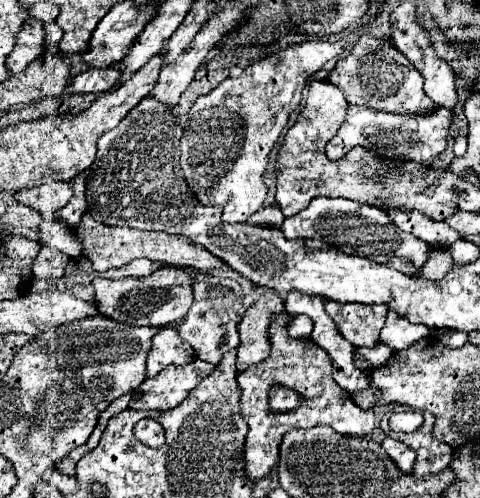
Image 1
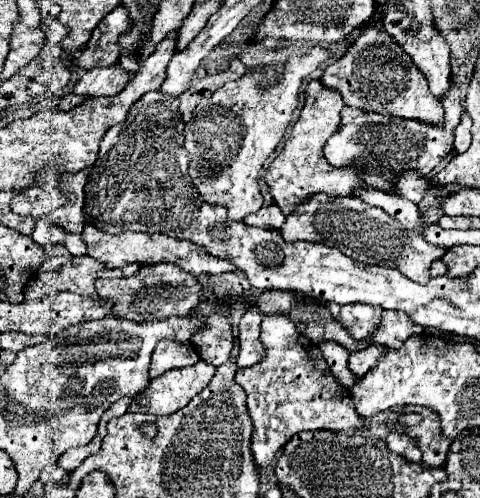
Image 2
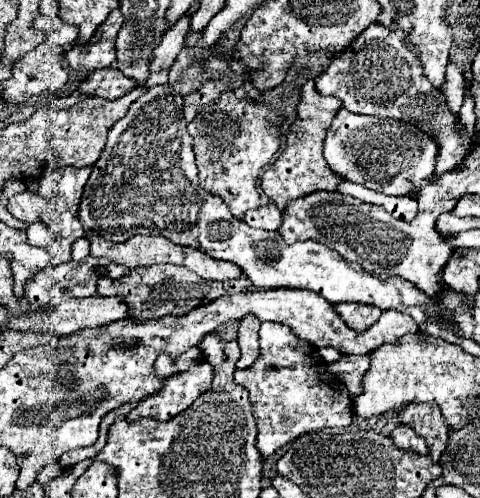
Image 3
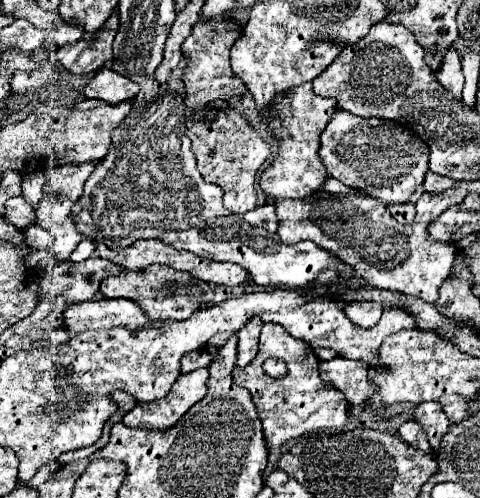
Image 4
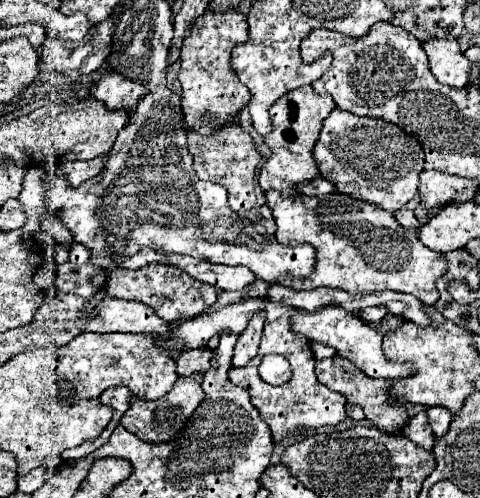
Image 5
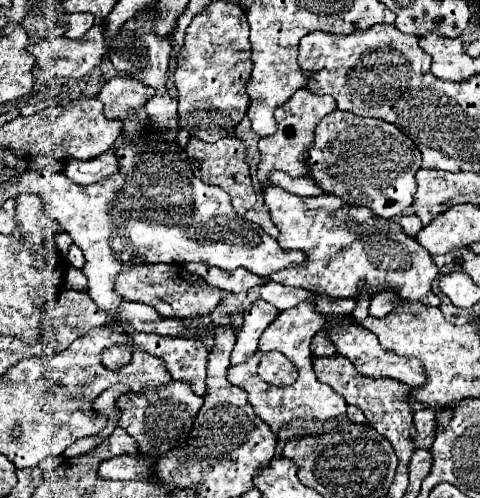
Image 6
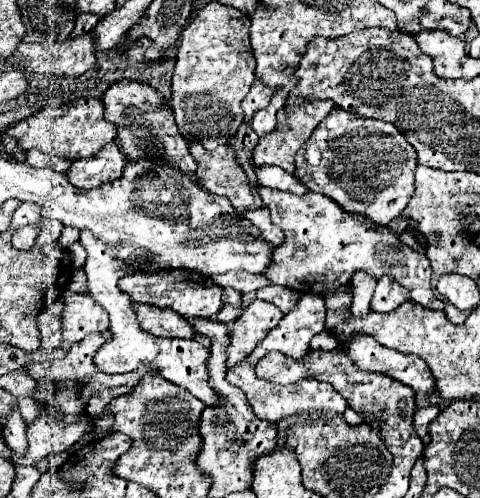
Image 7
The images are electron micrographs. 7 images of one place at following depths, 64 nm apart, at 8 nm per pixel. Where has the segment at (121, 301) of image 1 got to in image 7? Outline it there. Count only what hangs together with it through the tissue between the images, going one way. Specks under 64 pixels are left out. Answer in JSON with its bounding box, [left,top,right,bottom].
[120,270,224,320]

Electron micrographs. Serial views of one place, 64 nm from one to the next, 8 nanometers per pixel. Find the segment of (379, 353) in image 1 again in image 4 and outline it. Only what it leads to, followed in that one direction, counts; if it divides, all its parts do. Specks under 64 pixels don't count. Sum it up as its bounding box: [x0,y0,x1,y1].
[320,356,376,408]

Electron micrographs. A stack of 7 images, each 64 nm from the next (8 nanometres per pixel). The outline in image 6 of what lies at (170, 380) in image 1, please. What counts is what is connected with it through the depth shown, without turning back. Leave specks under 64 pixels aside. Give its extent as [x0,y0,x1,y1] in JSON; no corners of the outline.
[100,382,204,482]

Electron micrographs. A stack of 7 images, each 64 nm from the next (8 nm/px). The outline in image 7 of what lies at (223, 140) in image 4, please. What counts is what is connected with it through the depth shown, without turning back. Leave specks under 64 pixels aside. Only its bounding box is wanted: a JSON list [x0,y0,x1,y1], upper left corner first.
[190,144,254,210]

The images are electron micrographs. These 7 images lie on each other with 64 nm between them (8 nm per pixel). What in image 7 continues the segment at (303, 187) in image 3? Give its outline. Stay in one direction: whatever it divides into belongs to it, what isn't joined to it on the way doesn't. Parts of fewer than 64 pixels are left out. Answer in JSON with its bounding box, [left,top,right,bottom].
[254,100,334,174]

